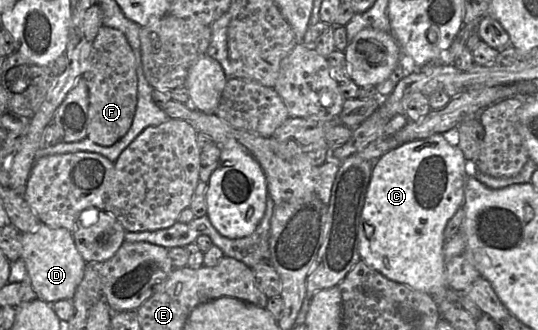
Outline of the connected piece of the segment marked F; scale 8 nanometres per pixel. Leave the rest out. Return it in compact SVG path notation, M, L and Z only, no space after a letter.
M103 25L93 41L82 73L89 93L89 126L87 136L95 144L109 147L130 129L137 105L135 57L125 35Z

